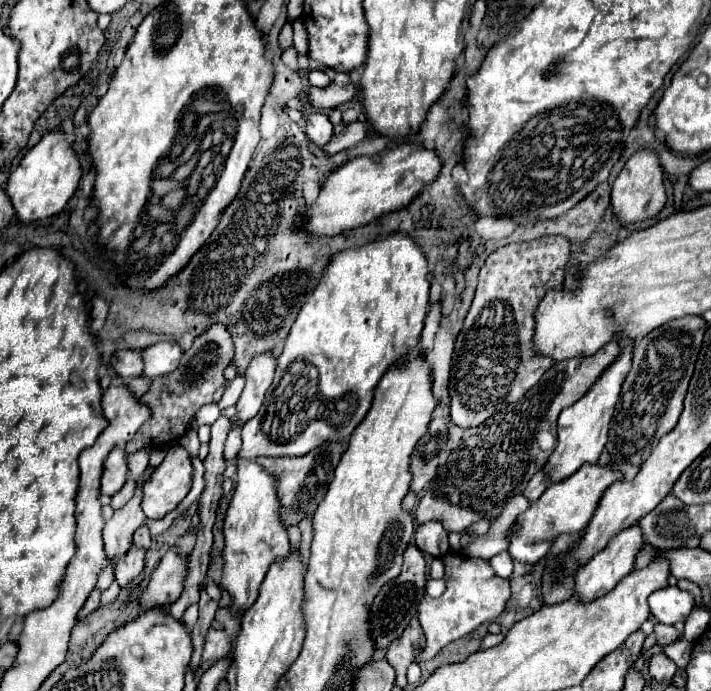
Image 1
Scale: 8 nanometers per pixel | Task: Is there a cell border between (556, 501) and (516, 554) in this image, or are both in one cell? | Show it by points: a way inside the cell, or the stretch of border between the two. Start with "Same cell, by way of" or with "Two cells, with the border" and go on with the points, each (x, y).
Same cell, by way of (551, 510), (540, 518), (526, 533)

